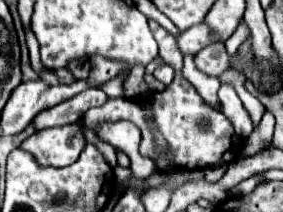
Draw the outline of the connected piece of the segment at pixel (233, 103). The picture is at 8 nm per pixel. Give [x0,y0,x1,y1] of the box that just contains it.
[220,84,252,138]

